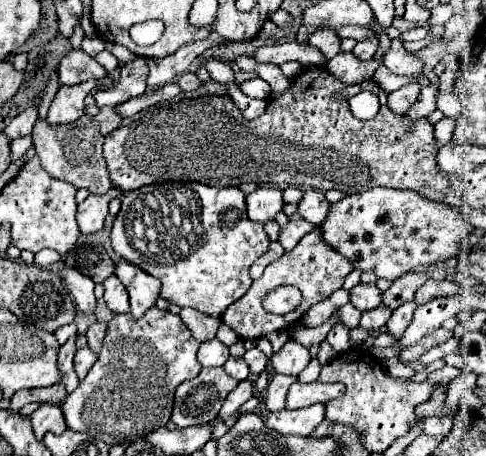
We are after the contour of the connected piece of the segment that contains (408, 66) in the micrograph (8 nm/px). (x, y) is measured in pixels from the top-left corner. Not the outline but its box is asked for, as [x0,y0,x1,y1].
[384,39,422,77]

